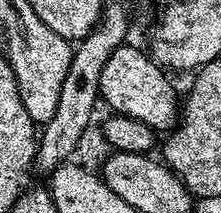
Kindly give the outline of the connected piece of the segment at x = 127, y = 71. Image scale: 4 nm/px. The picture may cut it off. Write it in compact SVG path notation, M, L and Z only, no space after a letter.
M130 45L118 46L116 52L112 52L108 56L108 64L104 64L104 72L100 72L98 93L101 101L105 105L107 102L113 113L132 116L136 120L148 124L156 132L169 132L180 122L180 94L174 91L174 86L170 83L171 75L159 66L145 49L137 50L136 47Z

